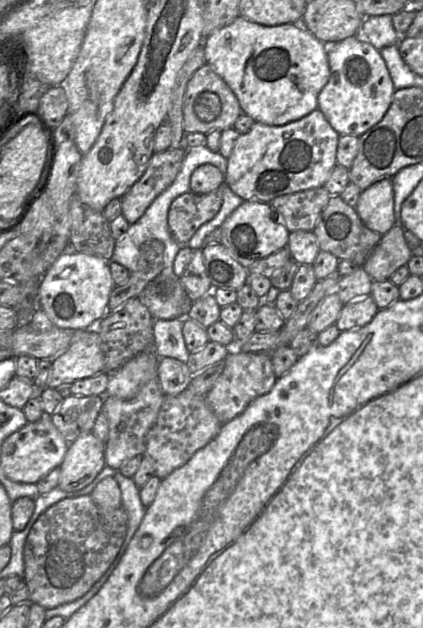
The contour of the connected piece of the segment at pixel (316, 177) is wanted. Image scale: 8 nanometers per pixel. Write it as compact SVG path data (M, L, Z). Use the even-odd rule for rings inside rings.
M319 109L282 126L255 122L247 133L240 134L231 155L227 158L225 183L244 201L267 203L281 195L322 187L337 165L336 153L339 136Z

